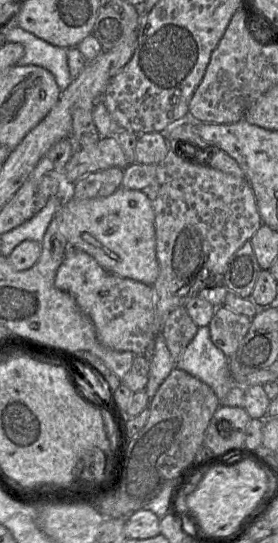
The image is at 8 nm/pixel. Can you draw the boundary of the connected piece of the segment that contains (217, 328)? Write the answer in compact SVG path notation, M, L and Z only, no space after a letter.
M225 306L217 307L208 325L213 344L230 357L247 334L251 319Z

